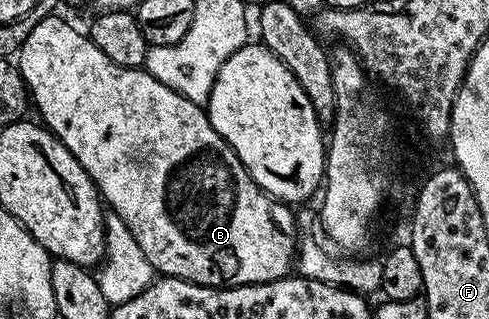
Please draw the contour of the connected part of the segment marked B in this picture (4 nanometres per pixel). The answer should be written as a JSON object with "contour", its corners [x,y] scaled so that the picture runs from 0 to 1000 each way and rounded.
{"contour":[[[106,50],[84,63],[84,75],[76,75],[67,100],[59,100],[51,138],[35,172],[35,216],[47,241],[47,266],[59,285],[70,342],[72,332],[80,342],[78,367],[86,392],[94,395],[112,429],[123,433],[133,464],[141,464],[141,476],[149,476],[149,489],[170,517],[178,549],[194,567],[194,589],[202,599],[209,630],[223,649],[225,668],[256,690],[264,727],[272,727],[272,752],[280,752],[288,790],[297,790],[297,815],[305,815],[305,828],[313,828],[313,840],[327,862],[401,884],[413,897],[507,897],[589,868],[607,809],[605,661],[589,636],[573,633],[542,605],[515,564],[497,520],[497,505],[483,489],[481,461],[468,455],[436,401],[421,342],[409,323],[354,288],[354,276],[329,263],[329,251],[303,232],[299,216],[231,201],[223,176],[215,176],[215,163],[207,163],[207,150],[198,150],[198,138],[190,138],[172,97],[168,107],[166,97],[151,94],[133,60],[121,53]]]}

